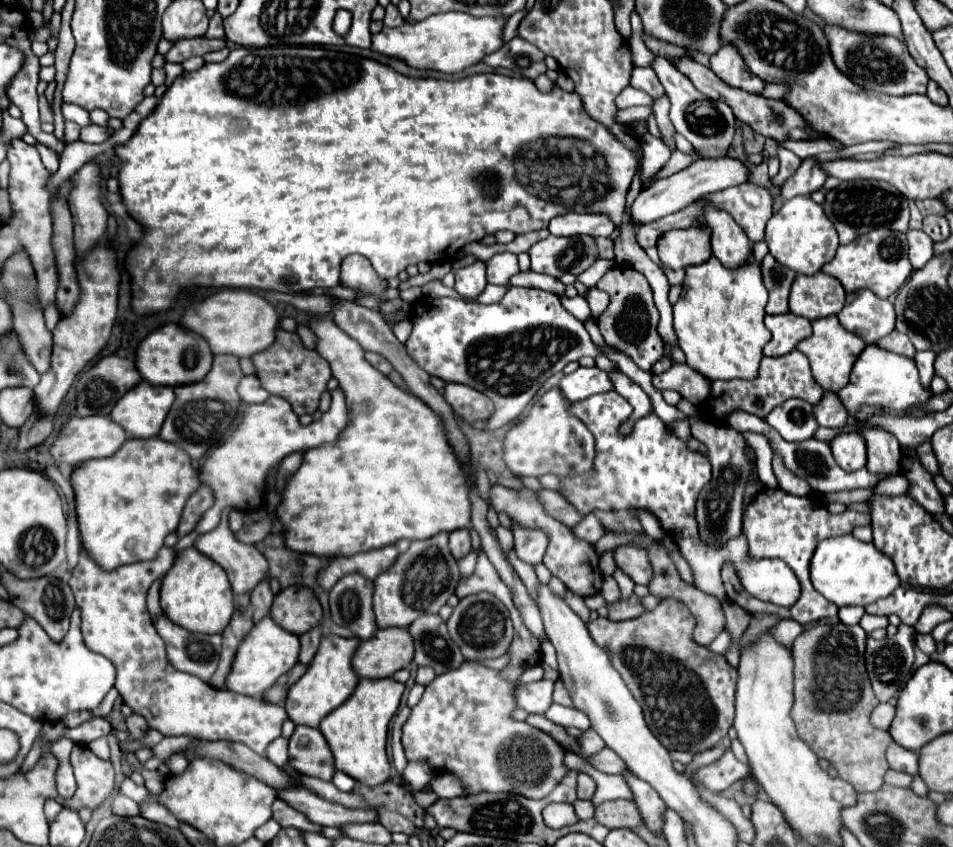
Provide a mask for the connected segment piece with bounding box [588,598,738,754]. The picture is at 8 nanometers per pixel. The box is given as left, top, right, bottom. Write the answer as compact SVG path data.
M660 600L660 604L652 612L644 612L640 618L614 622L608 618L598 618L588 622L588 632L592 640L604 648L612 660L612 666L620 672L628 690L634 694L636 702L642 706L644 718L652 734L672 752L686 750L692 754L710 750L720 744L734 720L734 688L738 680L736 668L726 662L724 656L710 652L706 646L700 646L692 638L692 630L696 626L696 618L688 612L688 606L680 600Z

